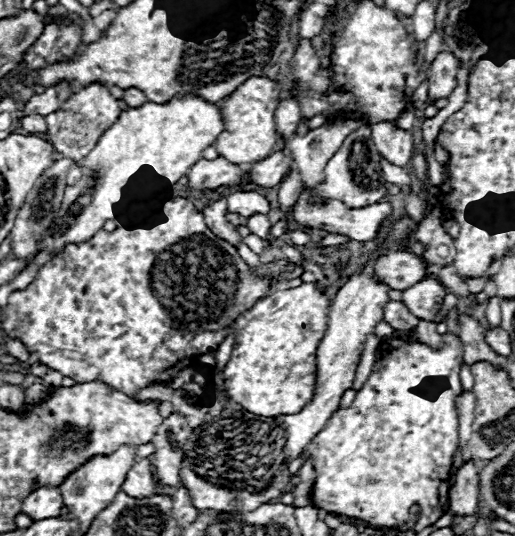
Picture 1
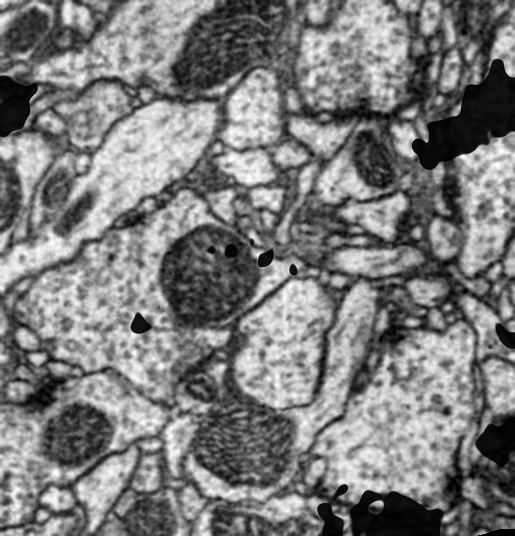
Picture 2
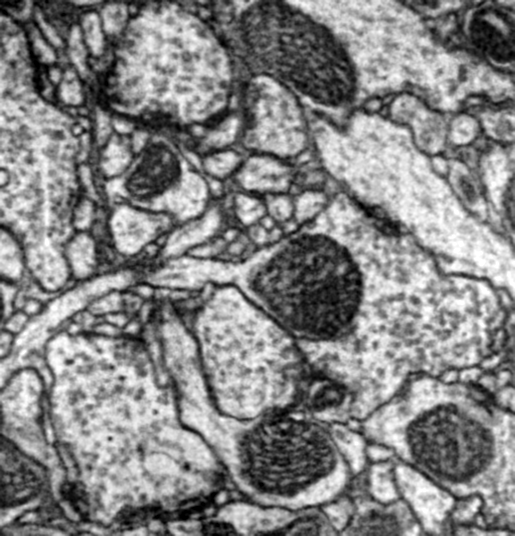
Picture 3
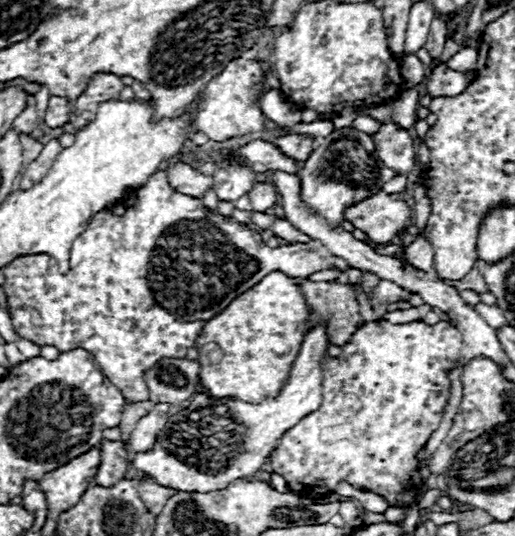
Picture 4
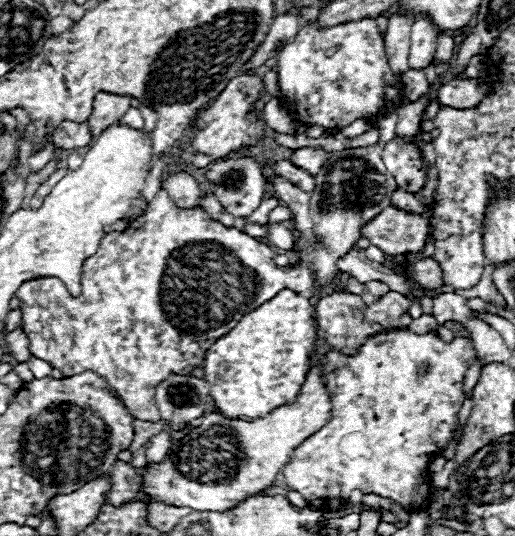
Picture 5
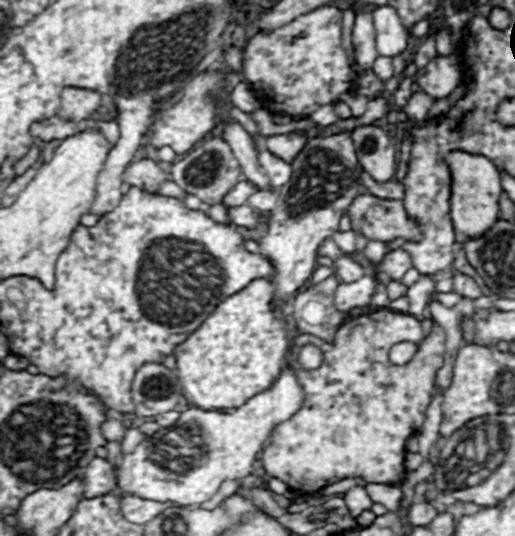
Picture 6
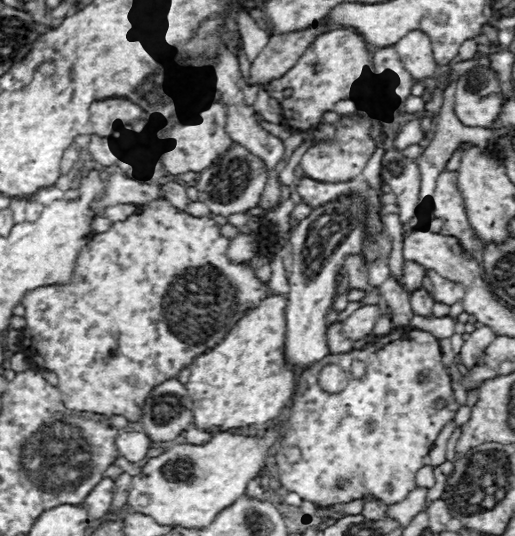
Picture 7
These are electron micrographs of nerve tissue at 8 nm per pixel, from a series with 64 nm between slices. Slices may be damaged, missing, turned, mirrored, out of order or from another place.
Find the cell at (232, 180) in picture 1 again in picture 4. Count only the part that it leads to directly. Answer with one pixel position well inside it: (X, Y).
(263, 157)

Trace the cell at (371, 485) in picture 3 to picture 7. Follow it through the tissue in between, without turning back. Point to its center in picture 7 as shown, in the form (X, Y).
(100, 498)

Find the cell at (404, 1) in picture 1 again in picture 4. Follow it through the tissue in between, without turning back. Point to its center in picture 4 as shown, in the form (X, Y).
(397, 7)

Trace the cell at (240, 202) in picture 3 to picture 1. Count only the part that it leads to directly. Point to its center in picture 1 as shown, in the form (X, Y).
(247, 204)

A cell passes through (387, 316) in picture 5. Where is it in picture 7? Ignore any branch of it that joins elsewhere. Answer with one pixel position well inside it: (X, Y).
(360, 324)

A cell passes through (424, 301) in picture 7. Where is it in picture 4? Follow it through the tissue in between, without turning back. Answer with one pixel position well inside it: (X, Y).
(419, 256)

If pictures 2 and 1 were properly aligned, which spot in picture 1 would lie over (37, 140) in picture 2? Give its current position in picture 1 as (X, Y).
(28, 146)

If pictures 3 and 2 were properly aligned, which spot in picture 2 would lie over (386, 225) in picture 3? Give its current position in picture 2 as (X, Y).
(137, 218)

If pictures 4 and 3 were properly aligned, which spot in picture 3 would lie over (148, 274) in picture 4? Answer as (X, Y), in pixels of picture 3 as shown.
(356, 293)

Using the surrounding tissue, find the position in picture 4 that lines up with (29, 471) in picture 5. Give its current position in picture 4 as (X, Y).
(14, 448)

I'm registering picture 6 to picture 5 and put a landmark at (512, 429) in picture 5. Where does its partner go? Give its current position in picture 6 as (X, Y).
(490, 411)

